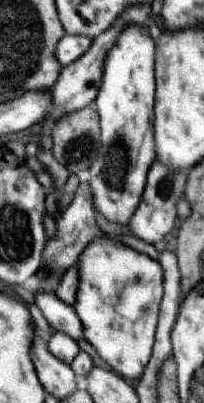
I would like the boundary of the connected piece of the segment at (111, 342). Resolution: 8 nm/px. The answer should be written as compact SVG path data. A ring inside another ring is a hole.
M106 234L85 246L77 262L79 282L73 307L83 323L84 338L106 366L130 382L143 374L152 357L164 293L162 266ZM119 300L125 300L125 314L117 310Z

